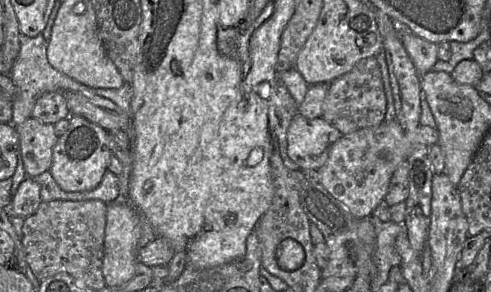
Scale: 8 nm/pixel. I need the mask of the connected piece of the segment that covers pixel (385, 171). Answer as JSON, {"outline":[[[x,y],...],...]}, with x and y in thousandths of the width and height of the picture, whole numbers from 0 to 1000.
{"outline":[[[807,411],[780,414],[766,435],[737,438],[697,462],[672,500],[668,541],[660,565],[646,579],[652,599],[652,630],[703,705],[723,750],[752,747],[766,705],[782,685],[796,603],[809,568],[827,551],[843,510],[876,507],[880,497],[892,493],[892,479],[890,438],[853,428],[841,449],[825,449]]]}

